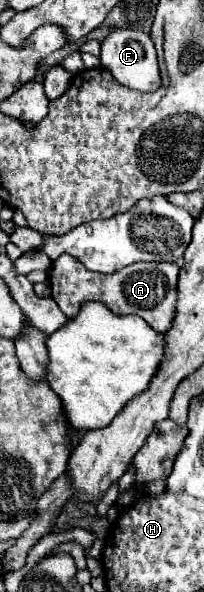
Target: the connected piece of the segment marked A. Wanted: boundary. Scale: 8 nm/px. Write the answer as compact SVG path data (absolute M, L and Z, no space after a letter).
M62 254L56 262L52 262L48 280L52 298L68 318L74 318L84 302L96 300L106 304L112 314L136 314L158 332L166 332L168 326L172 326L172 318L176 318L178 272L180 268L168 262L134 262L112 274L96 274L92 270L86 270L86 266L80 266L80 262L76 262L76 258L70 254Z

